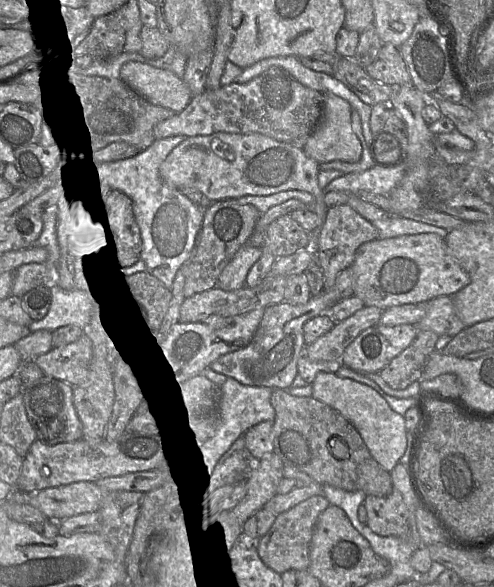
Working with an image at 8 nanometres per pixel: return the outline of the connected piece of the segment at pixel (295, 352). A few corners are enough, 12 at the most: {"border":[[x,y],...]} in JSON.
{"border":[[353,266],[305,304],[265,307],[251,341],[211,363],[246,385],[290,388],[304,324],[355,295]]}

